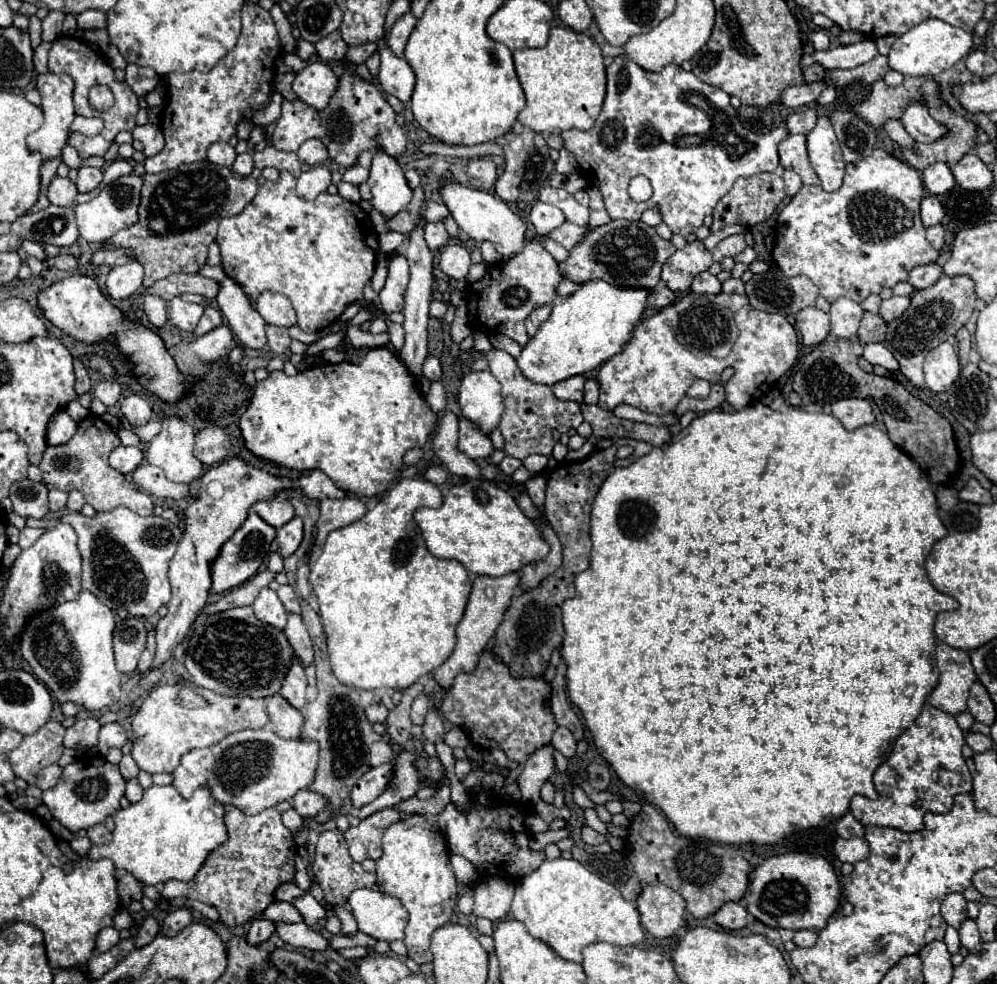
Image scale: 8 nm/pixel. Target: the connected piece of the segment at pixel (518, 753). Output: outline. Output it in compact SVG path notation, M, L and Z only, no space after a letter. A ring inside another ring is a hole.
M486 650L480 654L478 666L472 674L456 676L440 710L448 722L468 730L474 740L482 736L496 742L496 746L502 748L510 760L522 766L532 752L550 742L550 736L556 730L552 712L544 708L544 698L548 696L550 686L542 678L514 680L506 664L494 660L494 656Z

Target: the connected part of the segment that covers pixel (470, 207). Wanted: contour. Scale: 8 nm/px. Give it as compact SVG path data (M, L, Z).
M440 178L440 196L442 196L446 208L450 210L450 216L456 220L458 228L462 232L466 232L476 242L492 240L496 244L496 250L502 254L504 260L516 256L524 248L526 226L524 226L522 218L506 202L502 202L498 196L494 196L492 192L484 192L484 190L464 186L464 184L454 182L454 180Z

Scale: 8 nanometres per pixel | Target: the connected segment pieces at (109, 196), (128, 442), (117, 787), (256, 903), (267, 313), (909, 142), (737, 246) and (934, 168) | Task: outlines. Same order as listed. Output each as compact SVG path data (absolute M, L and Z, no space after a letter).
M130 174L122 176L110 186L106 186L96 198L90 202L78 204L74 208L76 212L76 224L80 230L80 236L90 242L90 244L102 244L106 242L112 234L116 234L122 228L130 228L138 220L138 204L140 204L140 188L142 188L142 176Z
M120 428L120 440L122 440L122 444L124 446L136 446L136 448L140 448L140 450L146 450L146 446L148 446L148 442L142 442L132 430L124 430L124 428Z
M82 756L76 762L64 766L58 784L42 792L42 802L62 826L66 826L70 832L78 832L102 824L108 816L116 814L120 810L124 788L126 780L122 778L116 764L110 764L106 758L98 756Z
M230 806L224 814L228 840L212 850L190 882L168 880L162 886L164 898L194 898L218 908L226 926L240 926L260 916L272 902L280 884L294 880L294 838L282 824L280 812L268 808L256 816L246 816Z
M274 292L260 294L260 298L256 302L256 310L266 320L266 324L274 324L274 326L290 328L298 320L290 300L282 294L274 294Z
M888 120L884 124L884 132L900 146L900 148L912 148L916 144L916 140L904 130L904 126L898 120Z
M742 234L728 236L722 242L718 242L716 248L712 250L714 262L722 262L722 258L726 258L726 256L738 256L744 248L746 248L746 242L744 242L744 236Z
M934 162L928 168L924 168L922 180L924 180L924 188L930 194L944 194L956 184L952 170L946 162Z

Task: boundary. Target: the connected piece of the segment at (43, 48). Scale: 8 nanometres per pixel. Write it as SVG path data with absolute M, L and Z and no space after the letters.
M42 42L36 50L34 50L34 68L36 72L40 74L46 74L48 68L46 68L46 62L48 62L48 50L50 50L50 42Z

